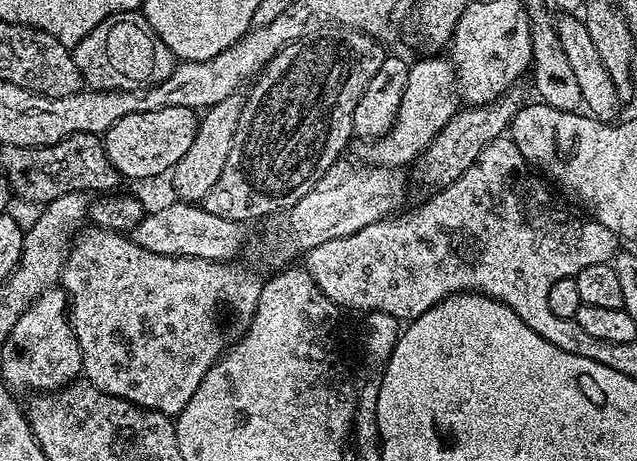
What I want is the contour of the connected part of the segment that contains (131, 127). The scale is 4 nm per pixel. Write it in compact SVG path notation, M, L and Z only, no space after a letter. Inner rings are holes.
M161 107L157 111L141 111L133 115L125 115L125 119L117 119L113 127L102 134L103 146L117 167L120 178L132 177L135 181L143 181L146 177L159 177L166 174L189 151L193 143L193 135L197 135L199 117L196 110L189 107Z

